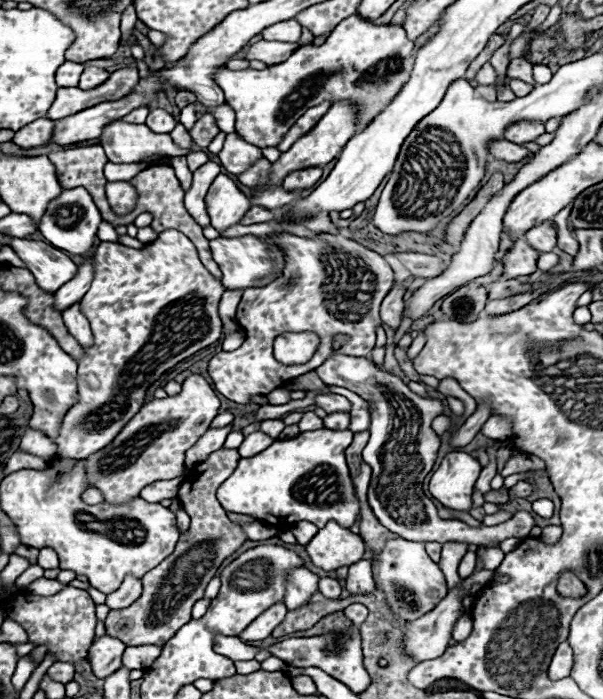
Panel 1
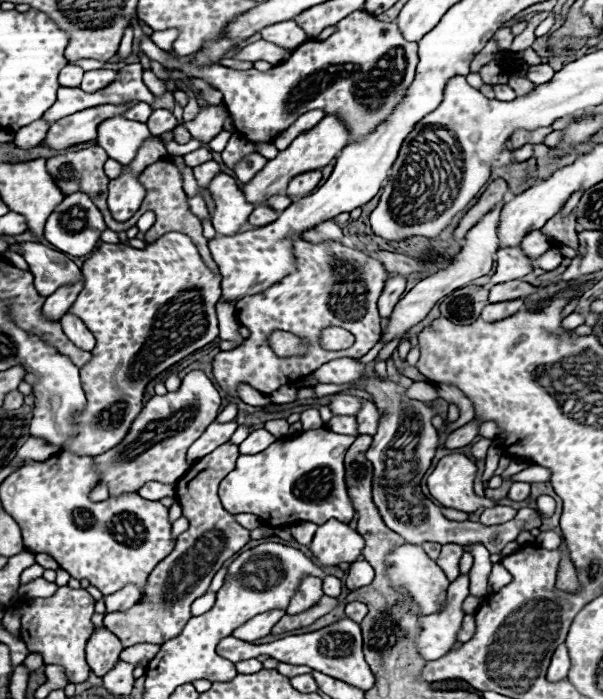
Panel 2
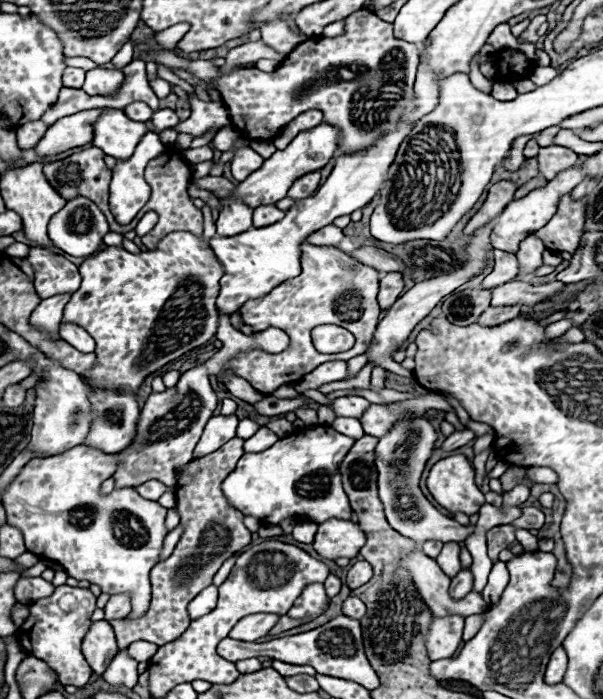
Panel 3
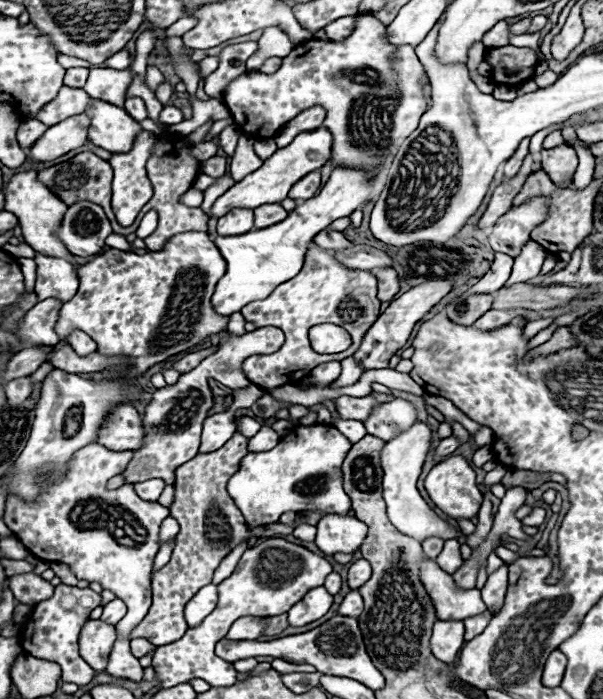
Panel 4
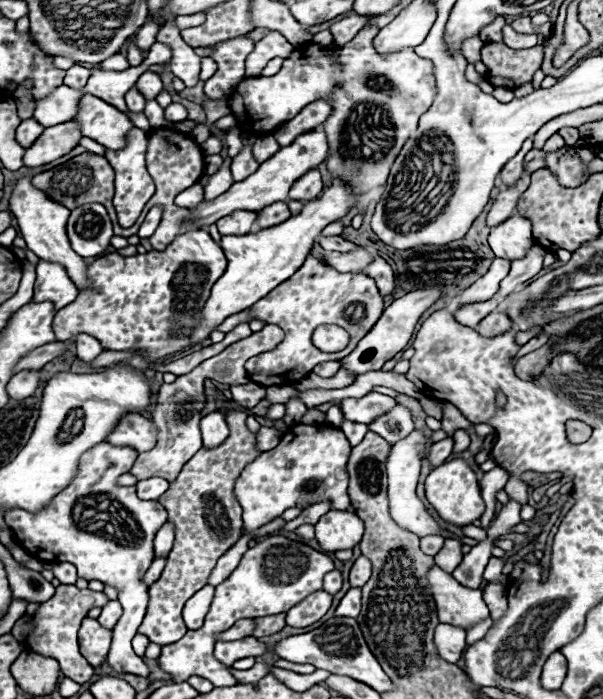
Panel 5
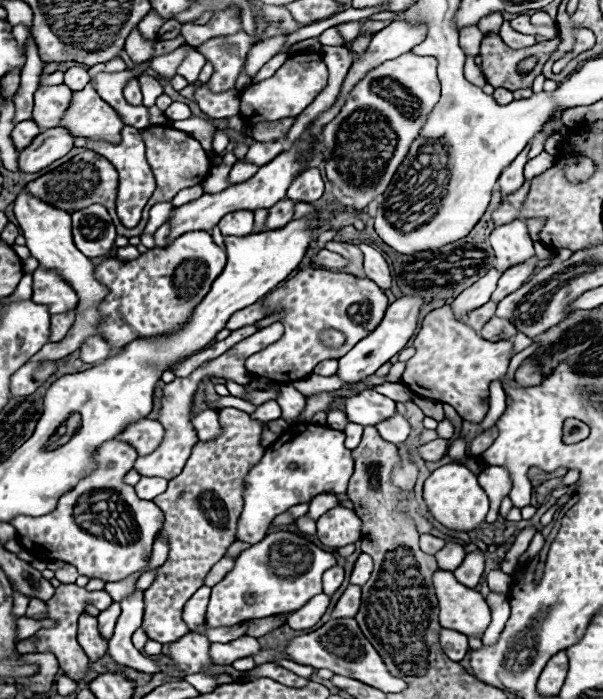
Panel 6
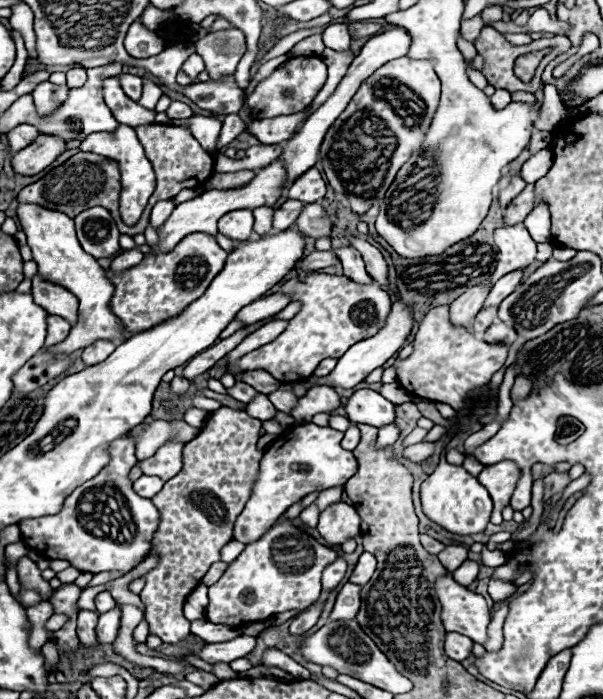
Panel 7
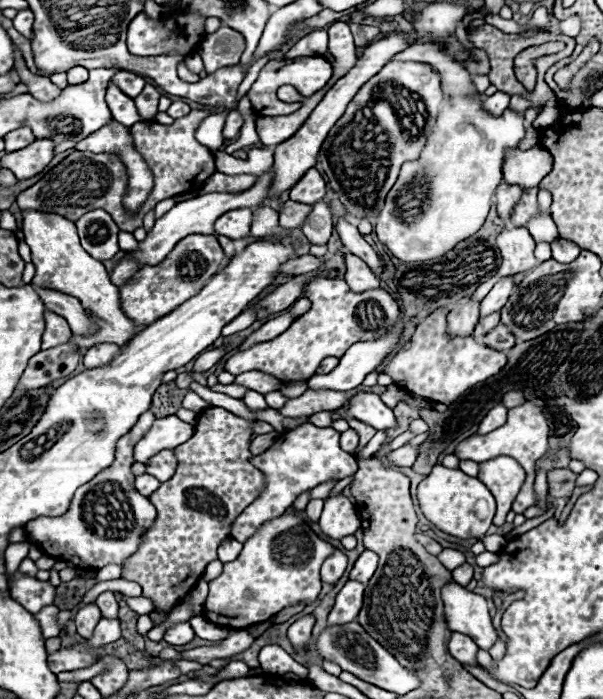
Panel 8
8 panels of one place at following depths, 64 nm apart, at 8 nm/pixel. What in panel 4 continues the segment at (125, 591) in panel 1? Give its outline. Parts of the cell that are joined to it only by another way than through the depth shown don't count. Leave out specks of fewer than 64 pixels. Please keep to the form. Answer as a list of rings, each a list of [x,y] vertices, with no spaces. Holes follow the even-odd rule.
[[[114,598],[112,602],[108,602],[108,604],[104,606],[104,614],[102,614],[100,620],[104,620],[106,624],[116,626],[116,622],[118,622],[124,614],[126,614],[126,604],[124,604],[120,598]]]

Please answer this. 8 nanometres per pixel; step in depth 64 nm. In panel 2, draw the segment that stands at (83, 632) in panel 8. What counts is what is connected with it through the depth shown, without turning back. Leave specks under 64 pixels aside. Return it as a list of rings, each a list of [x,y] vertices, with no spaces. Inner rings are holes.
[[[106,628],[94,630],[86,644],[86,658],[92,672],[96,676],[104,676],[106,672],[110,672],[114,668],[114,662],[120,660],[122,650],[124,646],[112,632],[108,632]]]

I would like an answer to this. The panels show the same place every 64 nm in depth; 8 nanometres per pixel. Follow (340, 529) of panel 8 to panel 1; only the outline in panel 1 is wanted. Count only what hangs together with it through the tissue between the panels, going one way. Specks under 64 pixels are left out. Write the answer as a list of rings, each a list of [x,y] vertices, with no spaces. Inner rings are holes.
[[[328,522],[306,544],[306,552],[314,566],[322,568],[324,572],[332,572],[342,566],[352,566],[354,562],[360,562],[366,548],[358,534],[338,526],[336,522]]]

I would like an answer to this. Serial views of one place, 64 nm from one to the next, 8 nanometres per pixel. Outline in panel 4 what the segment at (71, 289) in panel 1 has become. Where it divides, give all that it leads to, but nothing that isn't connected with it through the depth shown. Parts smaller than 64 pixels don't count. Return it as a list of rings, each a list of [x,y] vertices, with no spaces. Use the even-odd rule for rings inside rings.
[[[46,298],[38,302],[32,310],[26,312],[24,320],[20,322],[20,330],[16,332],[20,344],[34,346],[34,344],[46,344],[56,346],[60,342],[54,326],[58,322],[58,310],[62,308],[62,302],[56,298]]]

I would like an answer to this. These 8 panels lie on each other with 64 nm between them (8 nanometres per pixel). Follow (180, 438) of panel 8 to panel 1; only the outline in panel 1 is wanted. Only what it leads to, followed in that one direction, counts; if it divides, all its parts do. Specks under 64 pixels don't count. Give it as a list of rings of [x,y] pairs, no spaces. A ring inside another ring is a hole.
[[[164,230],[154,242],[140,250],[126,248],[118,242],[100,242],[94,256],[94,280],[80,302],[82,312],[92,324],[94,342],[84,348],[84,356],[78,358],[78,402],[62,418],[54,458],[82,460],[108,446],[124,424],[142,408],[146,390],[166,370],[222,336],[218,302],[224,286],[204,268],[196,246],[182,232]]]

